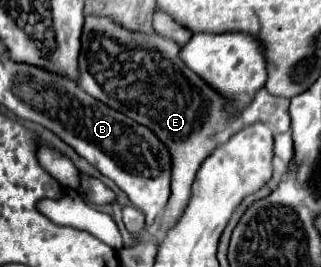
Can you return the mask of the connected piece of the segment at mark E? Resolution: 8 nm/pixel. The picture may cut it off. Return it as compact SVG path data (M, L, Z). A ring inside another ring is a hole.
M85 17L85 29L81 35L79 55L79 83L91 97L135 119L137 123L155 131L155 135L167 143L173 157L171 199L165 215L163 229L171 227L183 213L191 183L203 159L215 149L215 135L233 127L235 131L255 121L267 123L275 133L285 133L291 127L289 101L285 97L273 97L261 89L253 103L241 113L243 123L233 123L233 117L225 115L225 101L207 87L193 71L189 71L179 59L179 45L161 35L141 35L119 27L105 17Z

